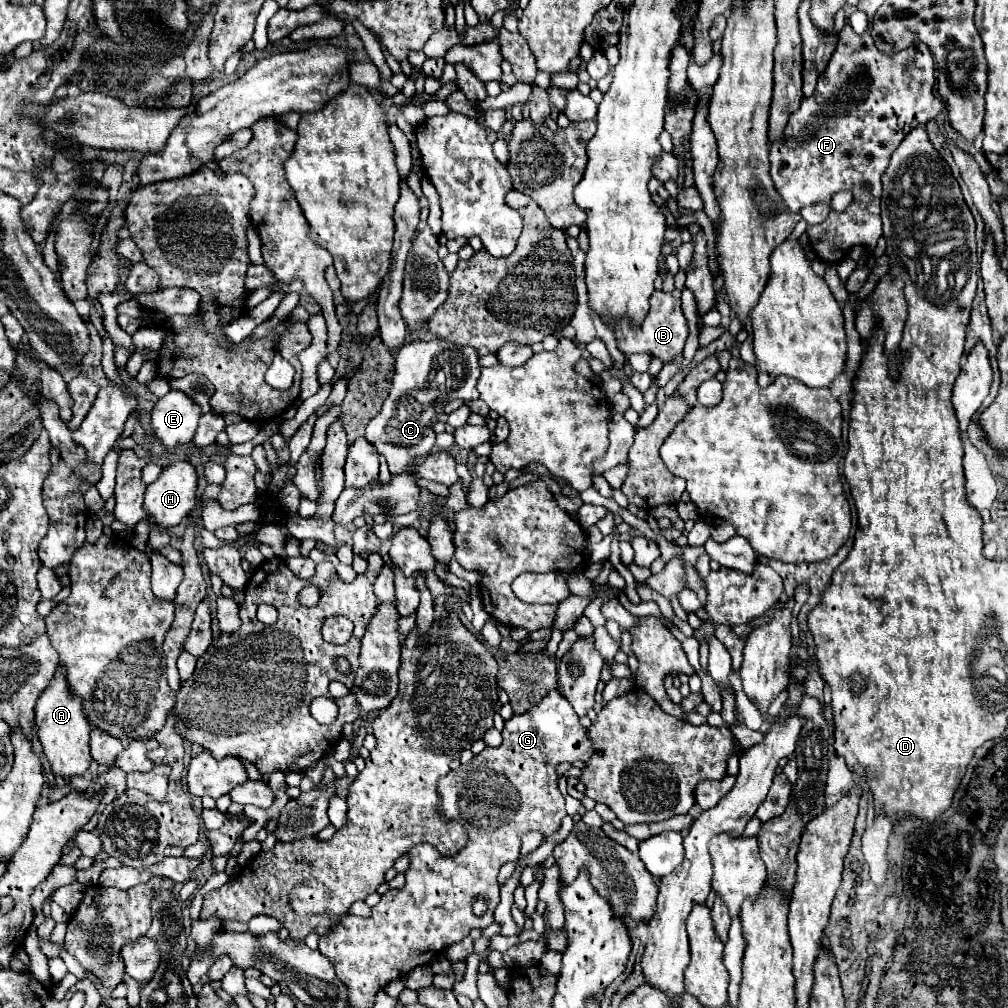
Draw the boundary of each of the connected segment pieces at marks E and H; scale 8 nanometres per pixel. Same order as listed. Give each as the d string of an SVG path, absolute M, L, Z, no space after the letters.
M170 390L166 396L162 396L150 412L154 436L166 448L188 444L198 428L198 420L200 406L178 390Z
M190 462L166 466L160 478L144 492L144 510L150 522L172 528L188 516L196 504L196 470Z

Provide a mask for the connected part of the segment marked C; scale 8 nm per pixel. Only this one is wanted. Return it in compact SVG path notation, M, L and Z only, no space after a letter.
M434 338L404 344L396 352L392 390L384 400L382 412L366 426L366 438L380 454L386 456L392 474L402 472L408 460L428 456L434 450L436 434L432 426L444 416L444 402L448 402L448 398L456 398L456 392L472 392L472 400L476 400L478 378L478 354L470 346L456 346Z

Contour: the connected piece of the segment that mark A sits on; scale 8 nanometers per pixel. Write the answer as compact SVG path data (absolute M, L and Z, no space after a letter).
M58 666L58 672L54 680L48 684L48 688L40 694L36 702L36 724L38 724L38 736L40 744L44 748L44 754L48 762L52 764L52 772L60 778L70 778L74 774L82 774L88 770L92 756L88 748L88 734L92 726L88 724L88 718L84 716L82 704L78 696L72 696L68 688L68 680L64 678L64 668Z

